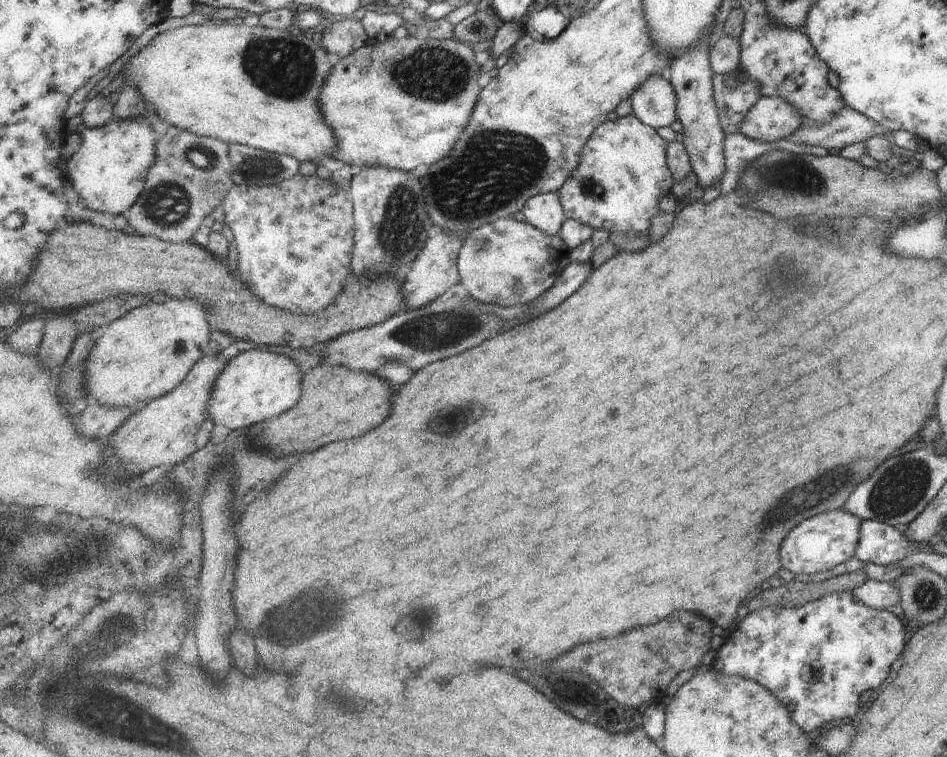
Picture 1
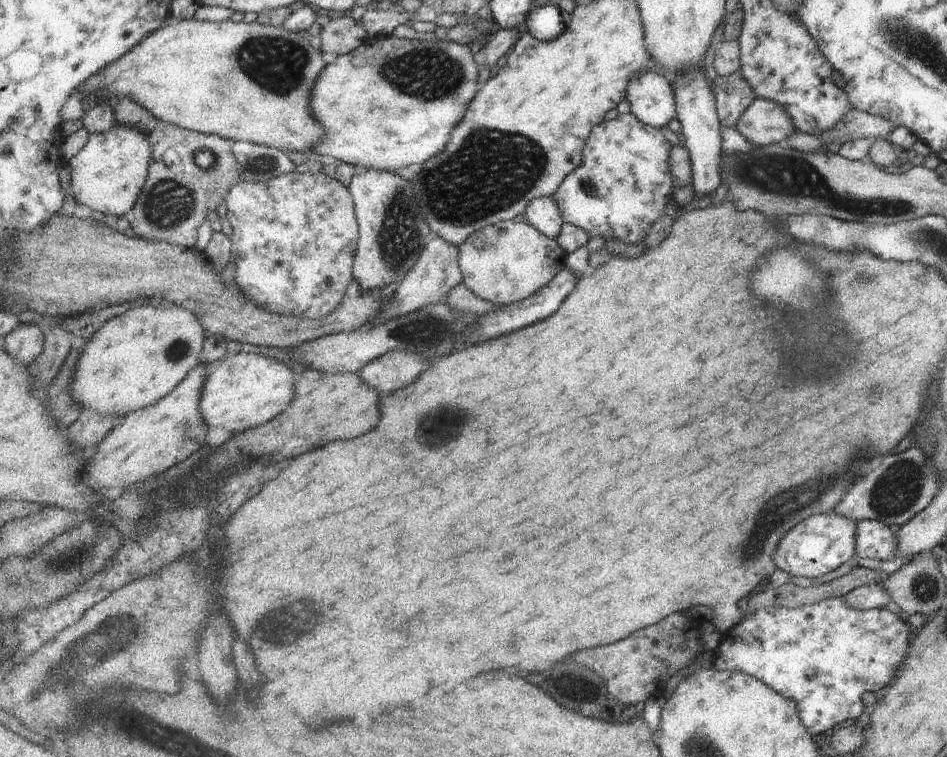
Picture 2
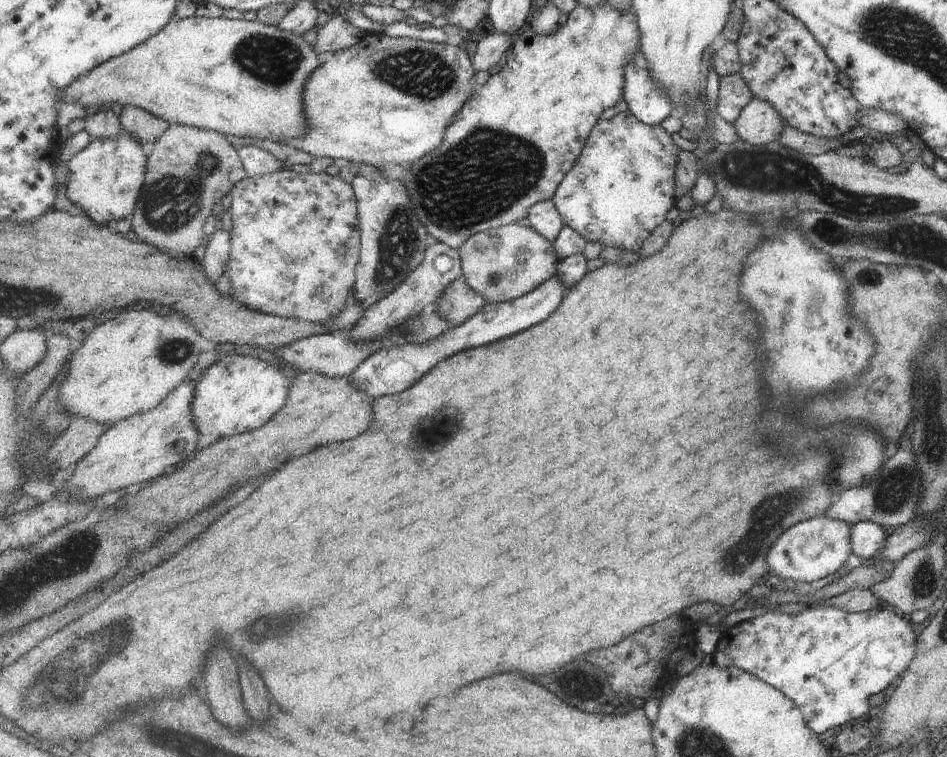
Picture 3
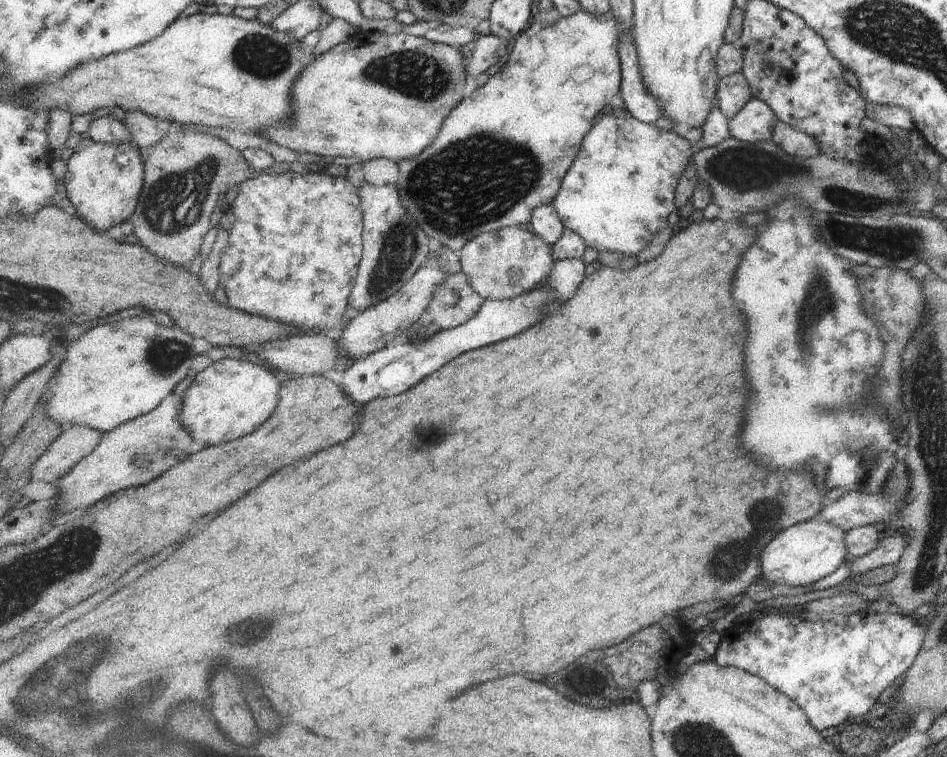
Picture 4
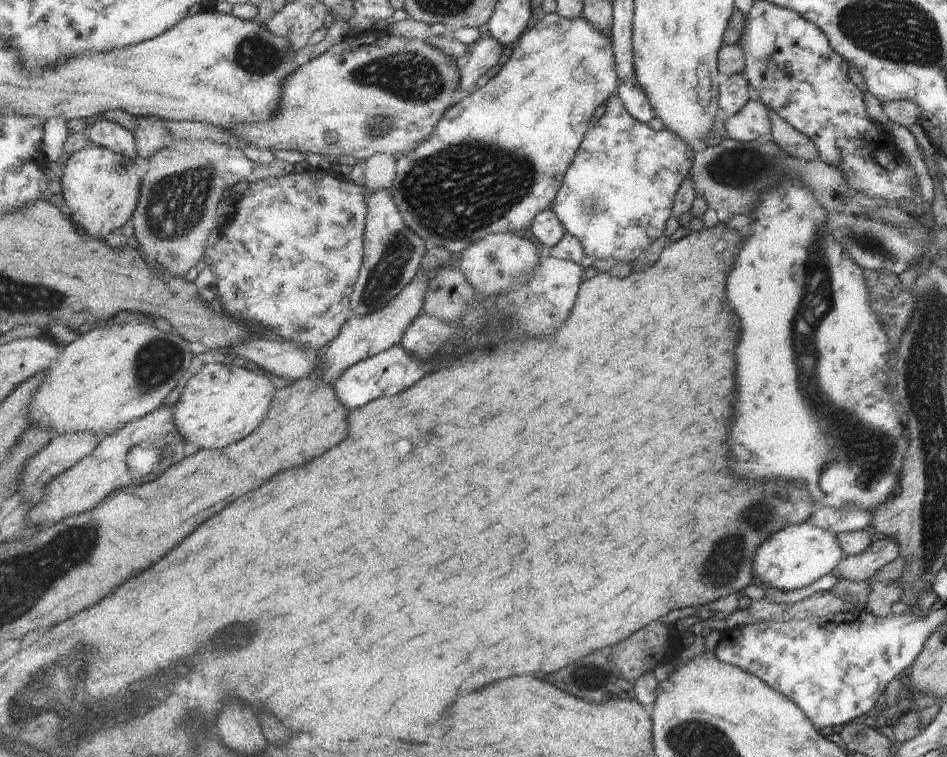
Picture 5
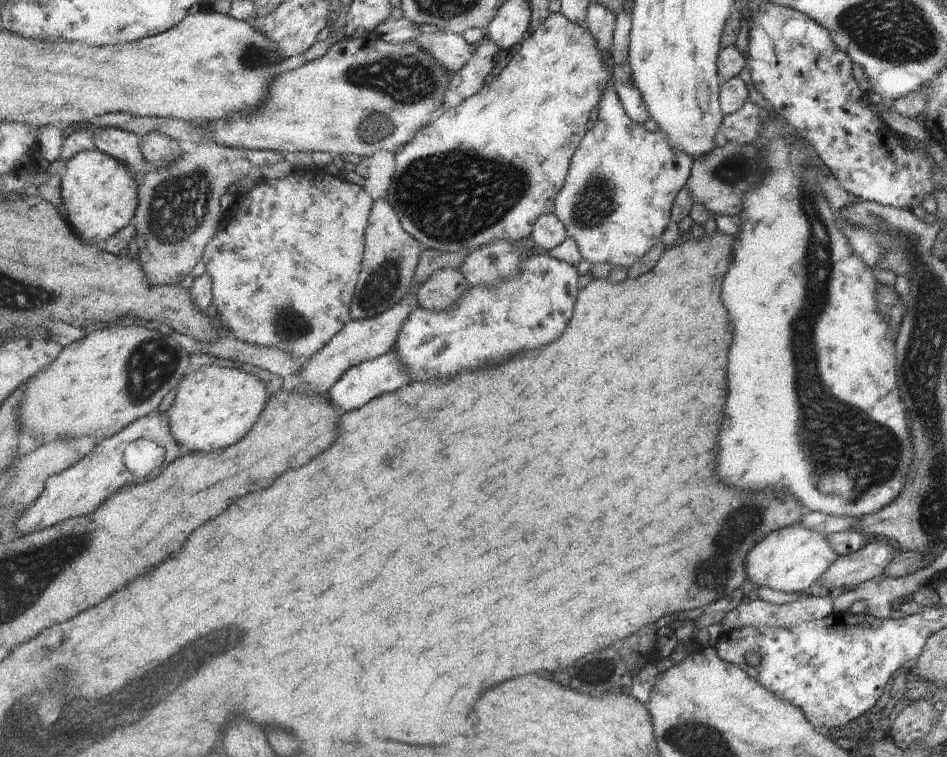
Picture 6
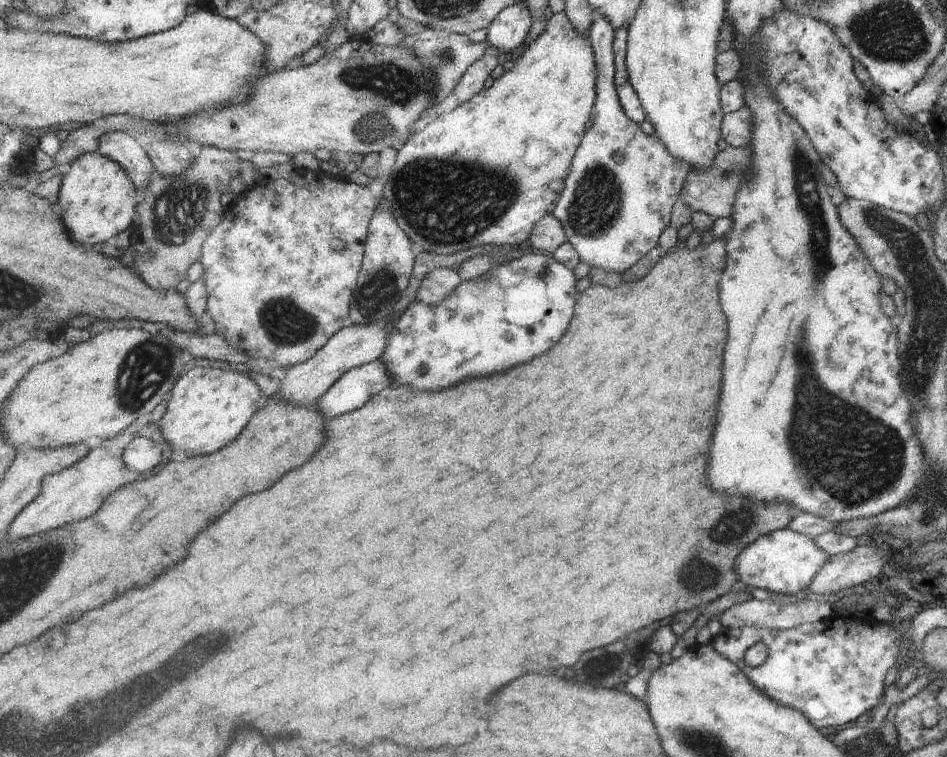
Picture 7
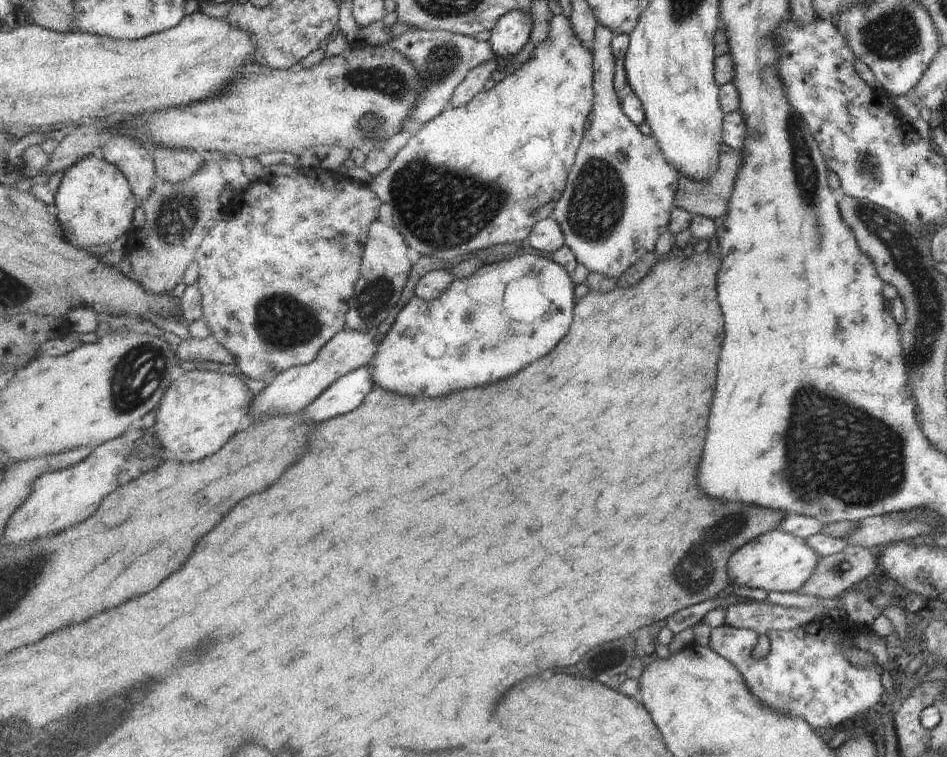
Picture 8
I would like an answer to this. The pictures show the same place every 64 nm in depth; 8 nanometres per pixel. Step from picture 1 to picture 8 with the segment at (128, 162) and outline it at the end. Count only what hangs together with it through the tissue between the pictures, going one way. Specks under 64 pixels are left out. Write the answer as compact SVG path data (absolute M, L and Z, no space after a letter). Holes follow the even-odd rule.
M87 156L65 171L56 202L59 224L63 227L65 238L74 246L90 249L111 244L129 232L133 226L133 212L139 200L131 190L131 183L125 174L105 159Z

